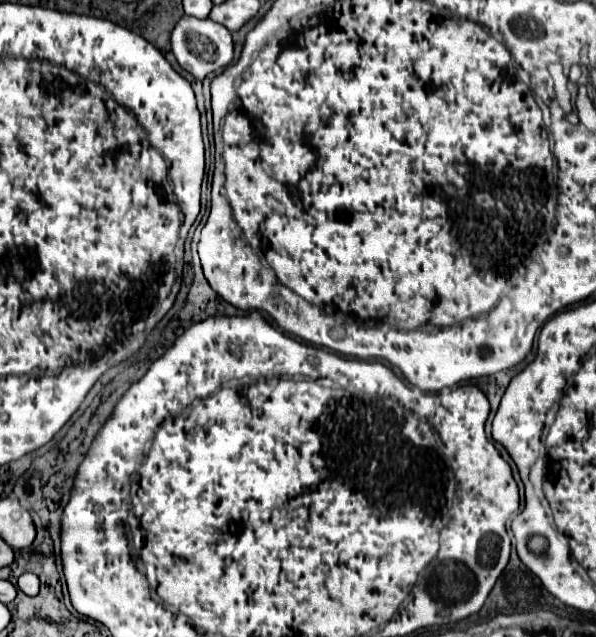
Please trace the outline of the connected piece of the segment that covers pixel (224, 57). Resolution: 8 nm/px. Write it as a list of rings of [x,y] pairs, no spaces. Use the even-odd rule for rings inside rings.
[[[183,16],[171,32],[171,50],[173,50],[179,66],[183,70],[187,70],[189,74],[193,74],[197,80],[203,80],[211,72],[221,72],[233,60],[231,32],[227,28],[223,28],[221,24],[213,22],[211,18],[197,20],[191,16]]]

